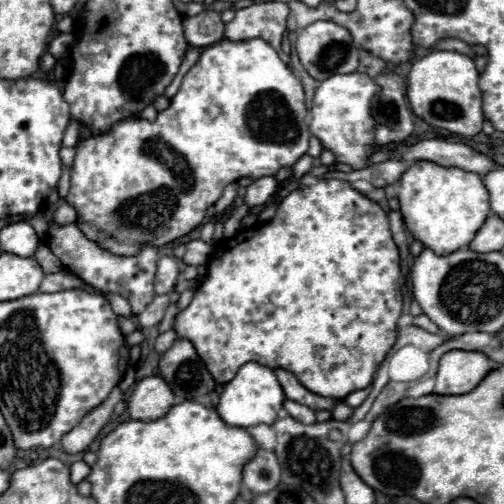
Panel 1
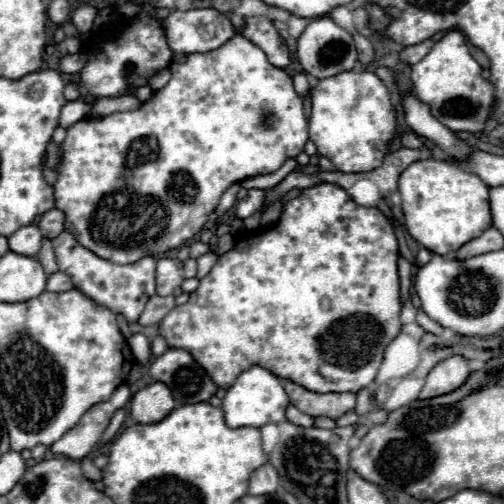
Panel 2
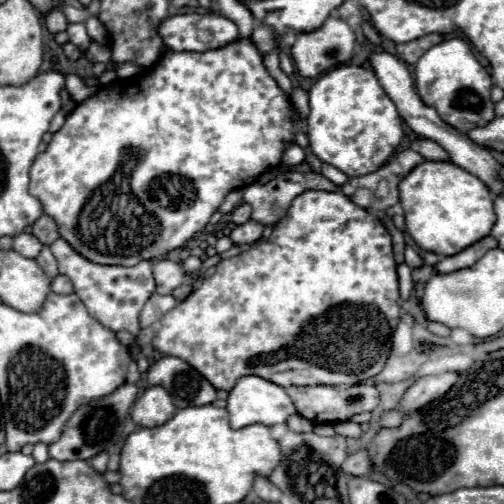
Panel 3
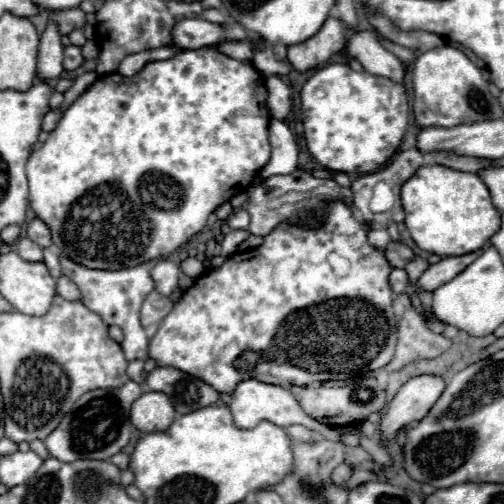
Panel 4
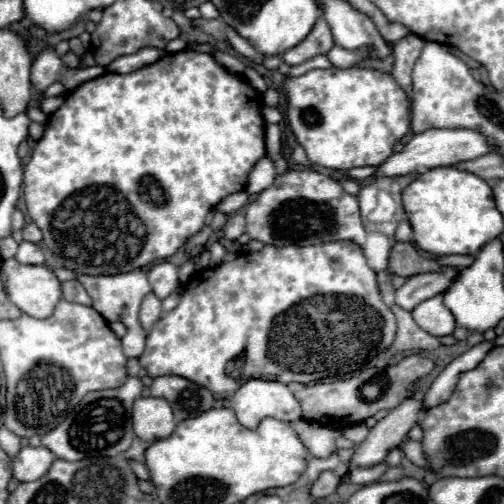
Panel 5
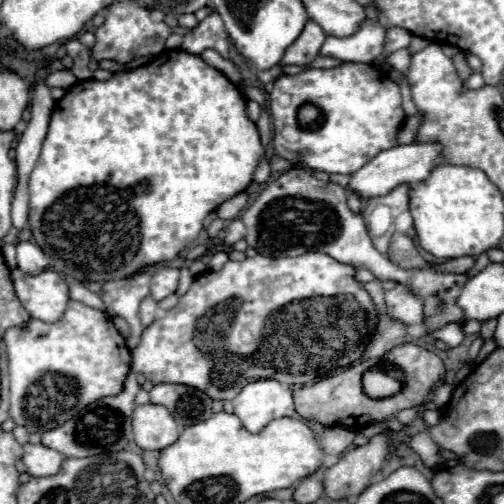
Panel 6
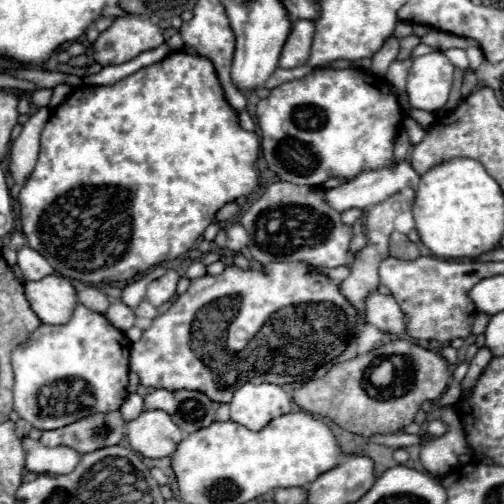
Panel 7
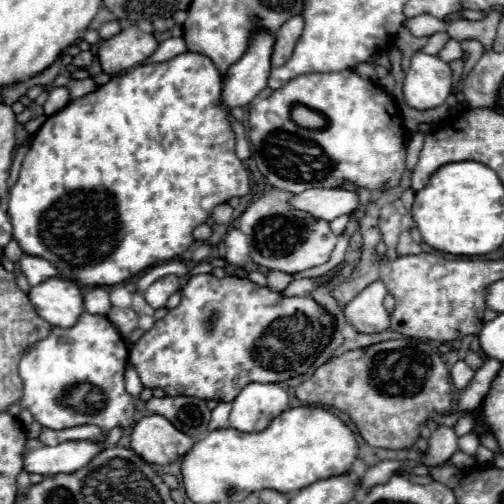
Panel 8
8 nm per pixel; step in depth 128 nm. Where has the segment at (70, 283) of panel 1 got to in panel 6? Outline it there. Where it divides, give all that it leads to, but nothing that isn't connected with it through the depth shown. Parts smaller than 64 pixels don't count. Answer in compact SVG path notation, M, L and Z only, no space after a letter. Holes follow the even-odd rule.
M72 284L72 286L70 286L70 298L72 298L72 300L78 300L78 302L90 306L90 308L98 308L98 310L104 308L100 296L94 294L94 292L90 292L88 288L84 288L84 286L80 286L80 284Z

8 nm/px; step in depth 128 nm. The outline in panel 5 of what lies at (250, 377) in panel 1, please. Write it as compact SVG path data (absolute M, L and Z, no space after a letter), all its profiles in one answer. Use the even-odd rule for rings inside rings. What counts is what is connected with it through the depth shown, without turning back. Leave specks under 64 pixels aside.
M246 380L232 396L232 410L238 422L250 430L266 416L282 422L296 422L302 418L302 408L290 388L276 380Z

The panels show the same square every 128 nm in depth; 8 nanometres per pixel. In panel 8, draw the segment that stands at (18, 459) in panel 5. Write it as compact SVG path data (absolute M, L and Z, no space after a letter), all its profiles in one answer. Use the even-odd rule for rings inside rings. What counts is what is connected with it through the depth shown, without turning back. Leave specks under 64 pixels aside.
M116 426L108 434L108 444L88 444L88 442L64 442L58 446L44 446L40 440L28 440L26 450L24 450L24 470L26 472L36 472L42 476L52 476L60 472L76 472L88 460L96 456L106 446L114 446L120 436L122 428Z

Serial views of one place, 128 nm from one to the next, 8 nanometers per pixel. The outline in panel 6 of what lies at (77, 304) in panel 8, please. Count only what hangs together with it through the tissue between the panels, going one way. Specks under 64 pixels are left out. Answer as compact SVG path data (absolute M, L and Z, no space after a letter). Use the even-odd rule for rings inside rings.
M20 268L10 272L14 292L24 306L24 310L38 320L56 322L66 308L68 286L58 272L46 268L40 274L28 274Z

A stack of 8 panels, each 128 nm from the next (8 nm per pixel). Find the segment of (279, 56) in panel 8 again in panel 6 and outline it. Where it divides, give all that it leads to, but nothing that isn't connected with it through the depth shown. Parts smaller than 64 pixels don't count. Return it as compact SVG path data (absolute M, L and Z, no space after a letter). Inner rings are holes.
M310 20L302 30L302 34L296 38L296 42L286 50L282 64L296 64L296 66L310 64L320 54L324 42L326 42L324 30Z

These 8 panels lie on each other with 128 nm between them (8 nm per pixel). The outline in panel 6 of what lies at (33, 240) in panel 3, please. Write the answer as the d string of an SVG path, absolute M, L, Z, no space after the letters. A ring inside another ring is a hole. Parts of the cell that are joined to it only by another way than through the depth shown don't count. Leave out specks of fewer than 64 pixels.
M18 242L16 252L18 252L18 268L24 272L36 274L36 272L42 272L44 268L48 268L48 264L50 264L48 256L34 242Z

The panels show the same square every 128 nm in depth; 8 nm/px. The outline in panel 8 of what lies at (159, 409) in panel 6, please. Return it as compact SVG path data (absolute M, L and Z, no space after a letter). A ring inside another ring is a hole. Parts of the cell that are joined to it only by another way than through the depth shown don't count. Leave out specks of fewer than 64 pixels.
M148 414L132 426L130 446L150 464L170 464L182 458L194 440L160 414Z

